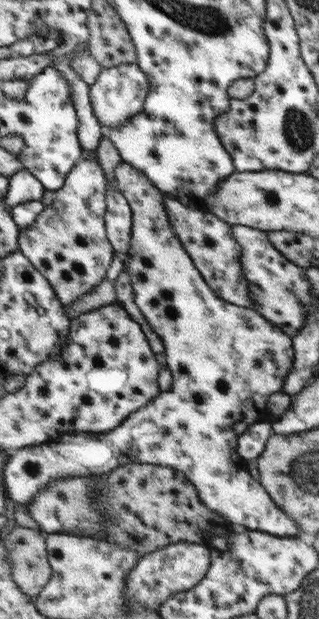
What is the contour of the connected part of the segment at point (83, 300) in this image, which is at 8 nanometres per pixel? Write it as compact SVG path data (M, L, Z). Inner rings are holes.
M106 278L95 291L88 292L87 295L81 296L80 299L76 300L76 303L65 306L65 309L68 317L72 321L75 318L79 318L82 314L97 310L102 306L114 304L117 300L118 294L116 286Z

